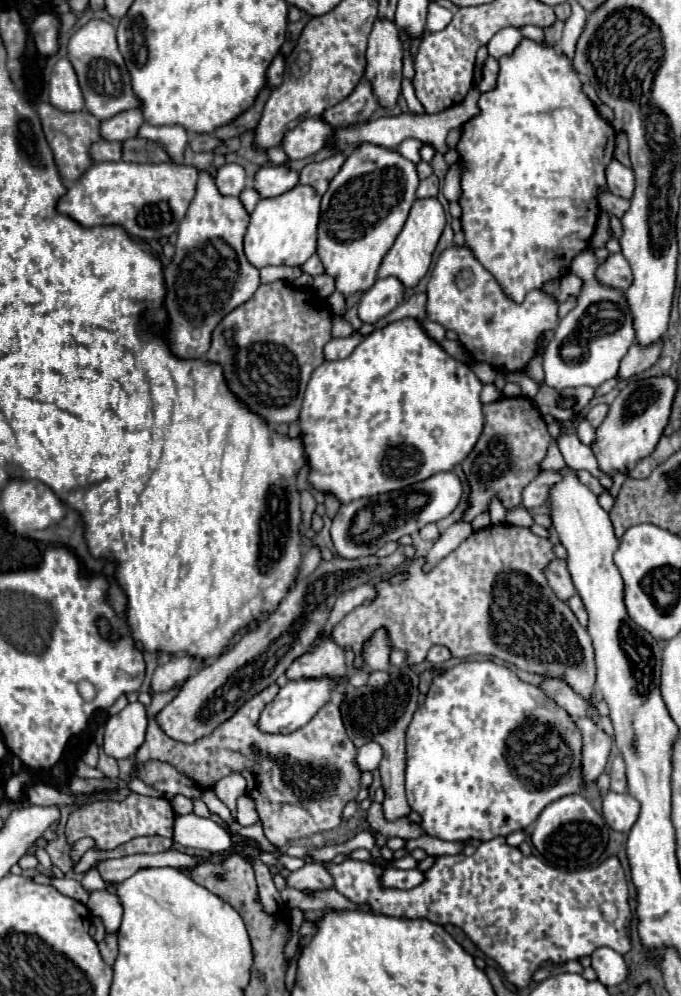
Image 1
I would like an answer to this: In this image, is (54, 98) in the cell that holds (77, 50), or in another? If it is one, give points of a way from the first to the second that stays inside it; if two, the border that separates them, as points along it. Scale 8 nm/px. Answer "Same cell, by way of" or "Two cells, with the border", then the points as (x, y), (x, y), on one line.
Two cells, with the border (64, 55), (69, 59), (69, 62), (71, 62), (72, 67), (75, 69), (75, 74), (77, 75), (79, 86), (81, 87), (84, 96), (85, 109)

